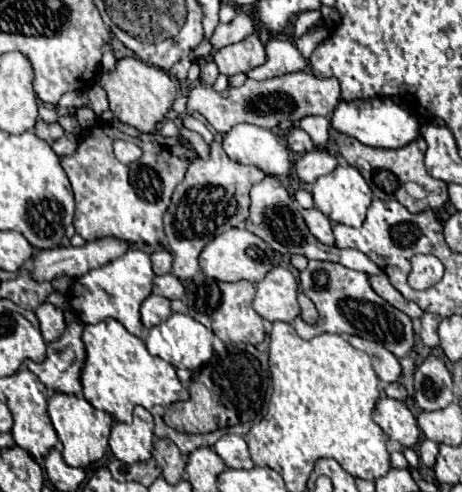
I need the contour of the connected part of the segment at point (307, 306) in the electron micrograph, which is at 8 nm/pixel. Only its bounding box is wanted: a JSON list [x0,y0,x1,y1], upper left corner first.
[299,293,317,323]

